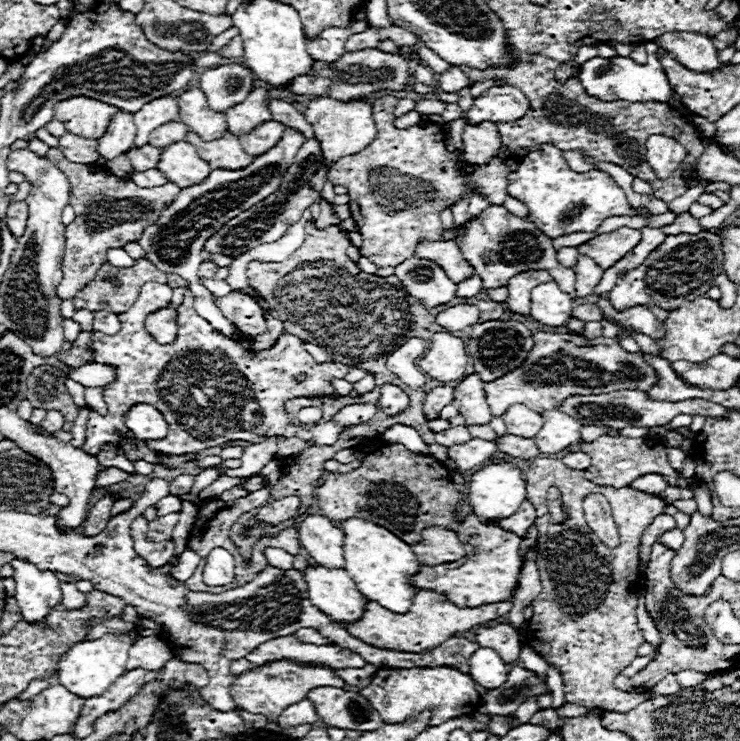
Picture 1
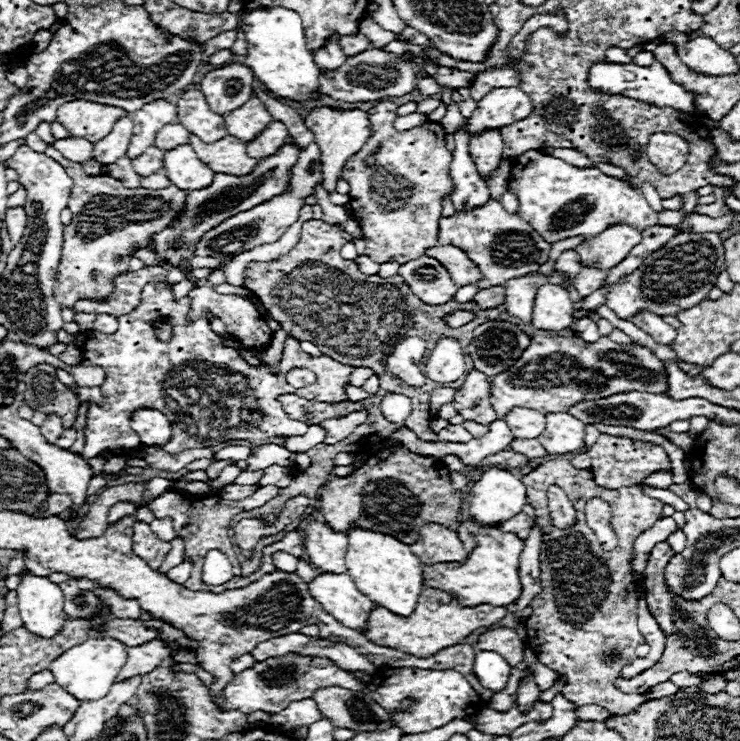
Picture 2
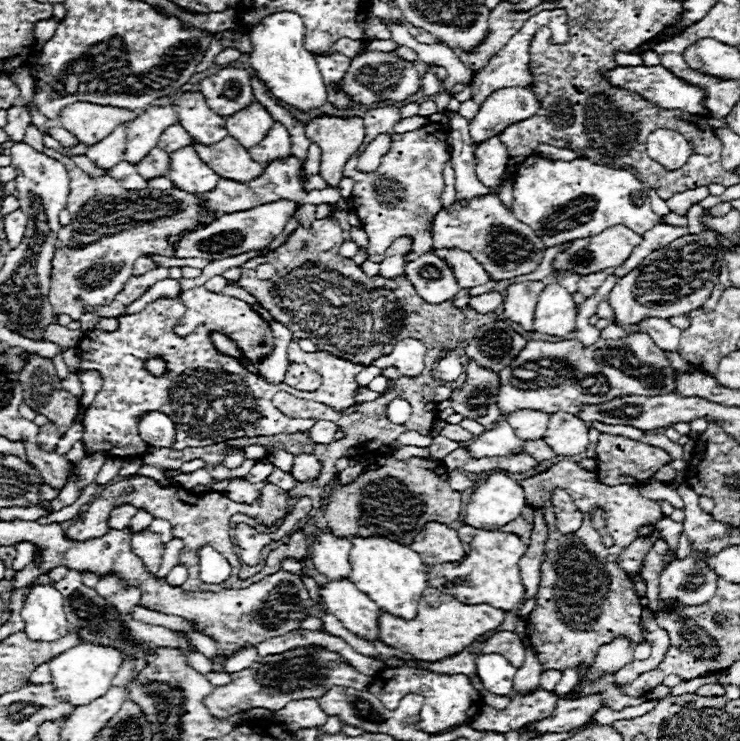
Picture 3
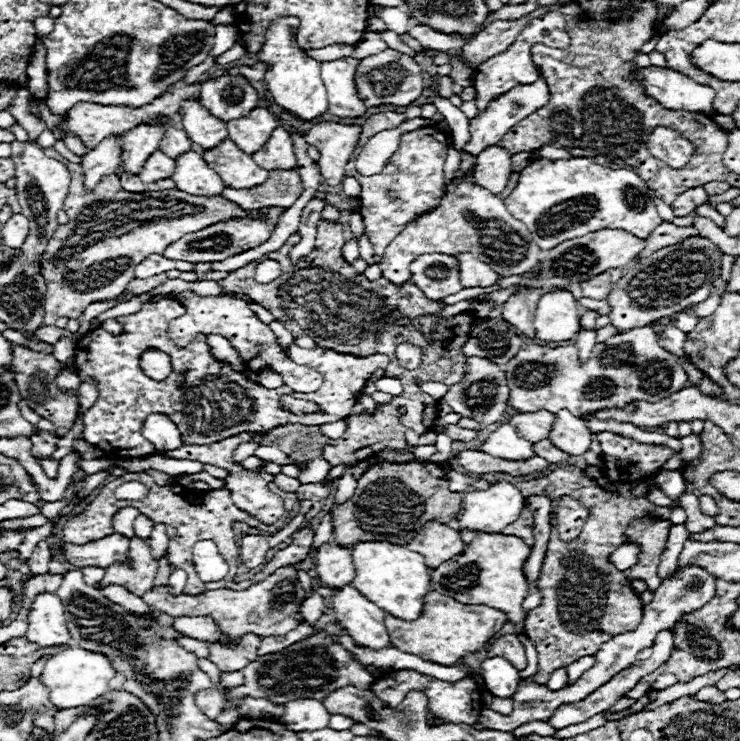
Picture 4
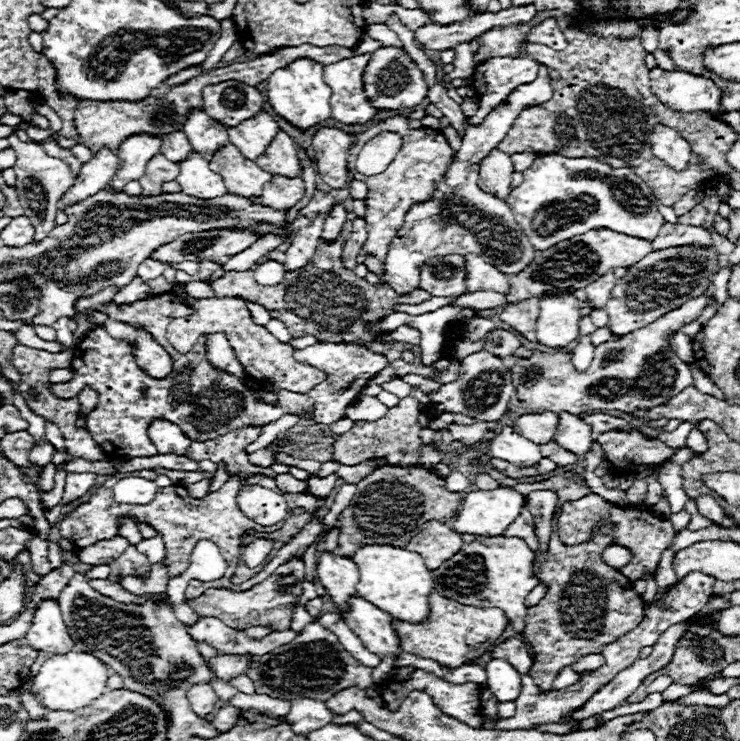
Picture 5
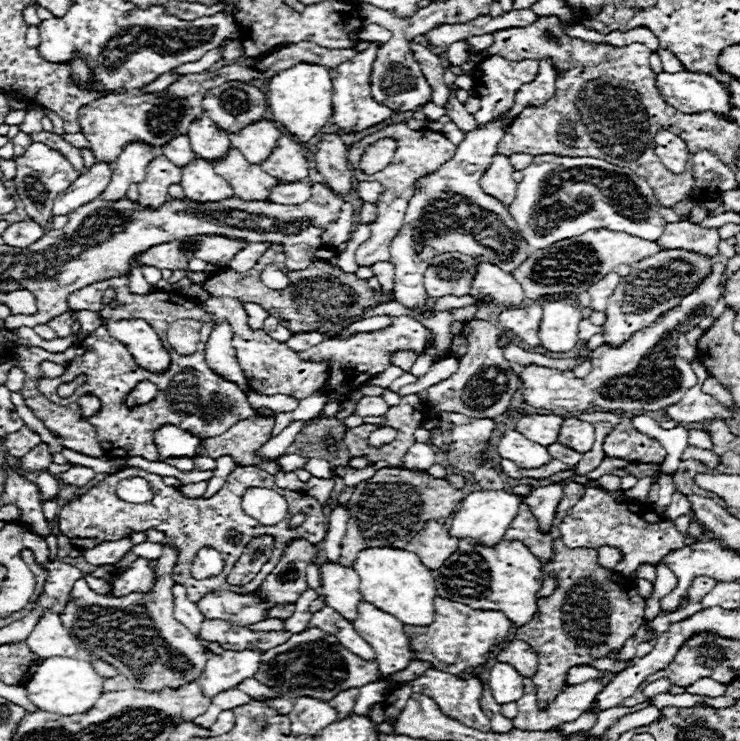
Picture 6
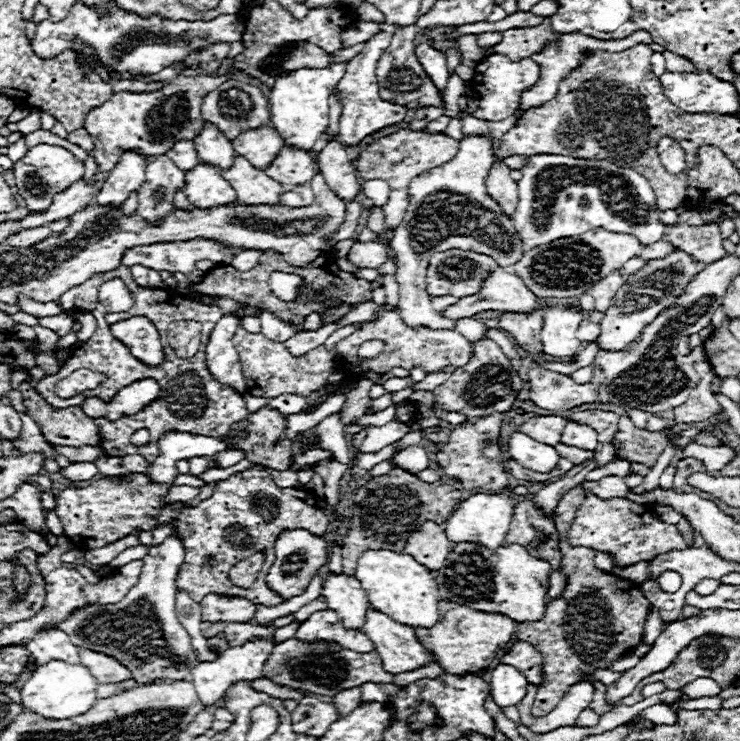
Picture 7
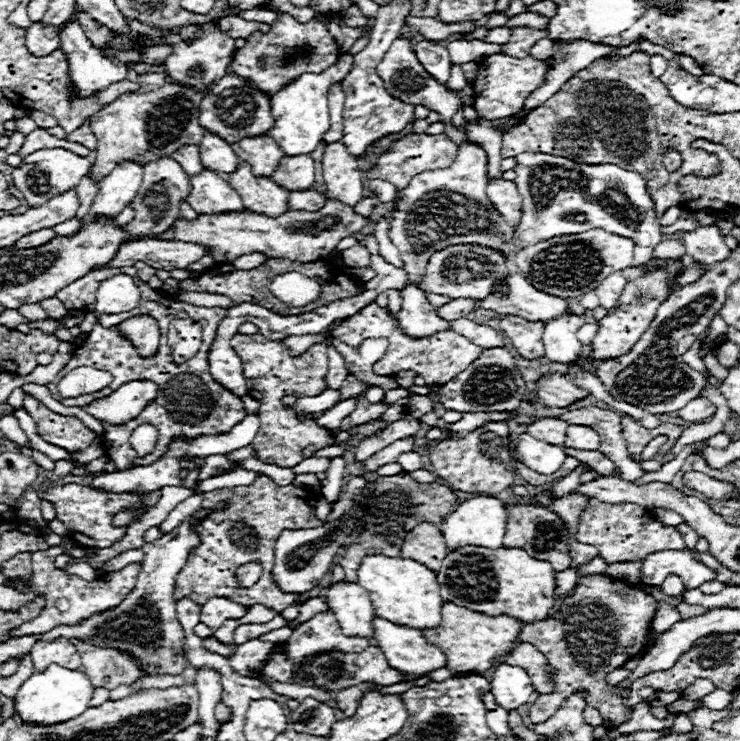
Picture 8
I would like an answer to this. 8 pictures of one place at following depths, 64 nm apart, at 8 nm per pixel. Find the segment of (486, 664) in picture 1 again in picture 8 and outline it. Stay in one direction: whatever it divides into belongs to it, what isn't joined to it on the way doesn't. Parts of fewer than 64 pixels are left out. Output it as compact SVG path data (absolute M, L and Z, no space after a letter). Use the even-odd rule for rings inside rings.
M500 664L490 682L490 690L502 708L516 710L518 706L528 702L530 694L534 692L534 686L524 668Z

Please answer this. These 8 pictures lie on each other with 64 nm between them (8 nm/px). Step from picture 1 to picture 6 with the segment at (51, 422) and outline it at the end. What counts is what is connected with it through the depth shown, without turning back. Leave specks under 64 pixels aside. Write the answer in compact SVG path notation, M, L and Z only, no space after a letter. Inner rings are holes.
M46 444L36 446L34 450L30 450L26 456L20 458L20 468L26 472L36 472L36 470L46 470L48 464L52 462L52 454L48 450Z

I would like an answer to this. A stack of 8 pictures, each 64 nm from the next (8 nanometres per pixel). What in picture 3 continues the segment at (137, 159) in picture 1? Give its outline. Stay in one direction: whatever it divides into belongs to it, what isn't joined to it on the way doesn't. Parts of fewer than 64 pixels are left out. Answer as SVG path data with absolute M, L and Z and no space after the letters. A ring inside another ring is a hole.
M160 148L150 150L150 154L136 166L136 172L138 172L144 180L166 176L168 170L170 170L170 156L168 156L164 150L160 150Z

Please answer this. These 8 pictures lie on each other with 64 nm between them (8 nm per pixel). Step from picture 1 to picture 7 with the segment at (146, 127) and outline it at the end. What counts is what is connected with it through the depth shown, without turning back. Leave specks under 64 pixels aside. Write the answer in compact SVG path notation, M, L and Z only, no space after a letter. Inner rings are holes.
M136 152L122 154L120 162L110 170L102 190L96 196L98 206L120 206L130 192L136 192L144 182L148 158L142 158Z

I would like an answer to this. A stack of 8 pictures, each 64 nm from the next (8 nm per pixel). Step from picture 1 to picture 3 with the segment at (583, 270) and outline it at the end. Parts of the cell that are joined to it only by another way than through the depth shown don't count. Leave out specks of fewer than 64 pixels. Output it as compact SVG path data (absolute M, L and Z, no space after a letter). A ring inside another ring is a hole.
M604 270L604 272L600 272L600 274L588 274L588 276L582 276L580 280L578 280L578 288L580 288L580 294L582 296L586 296L586 298L590 298L590 296L594 296L596 294L596 290L602 286L602 282L608 278L608 270Z

